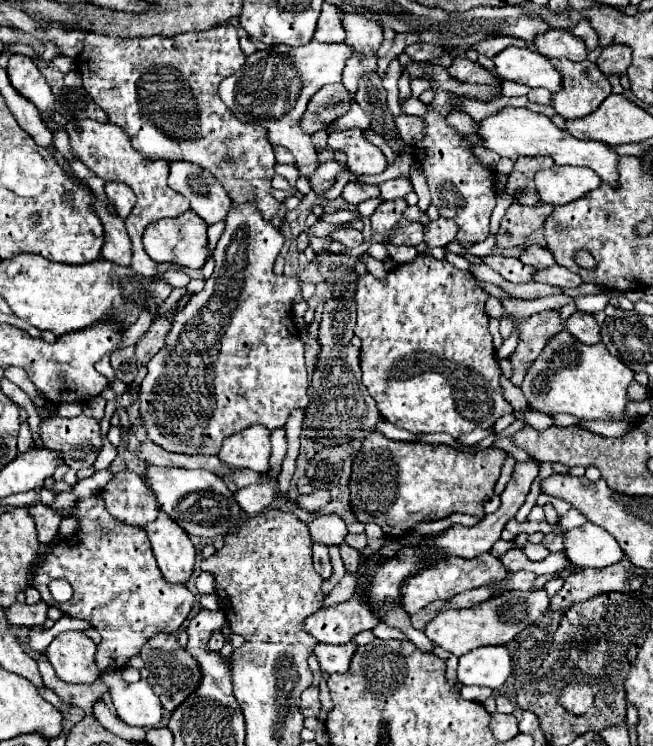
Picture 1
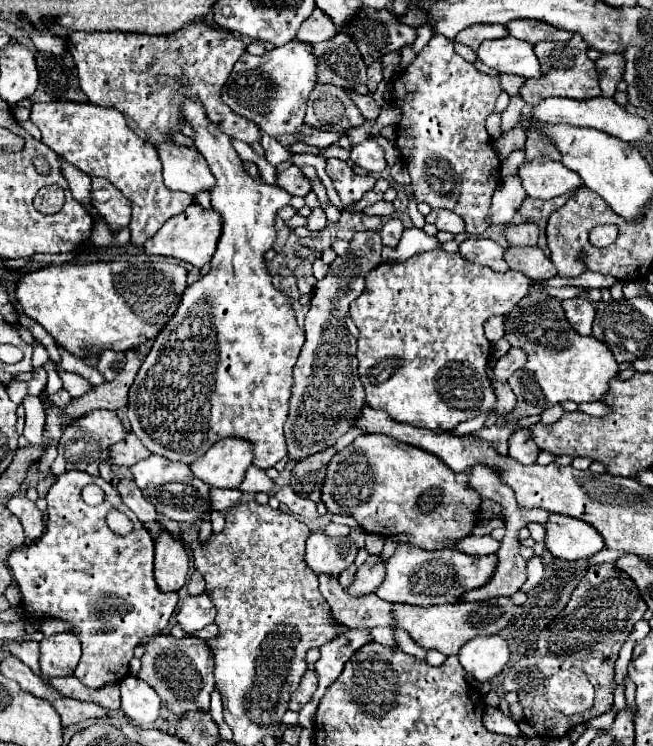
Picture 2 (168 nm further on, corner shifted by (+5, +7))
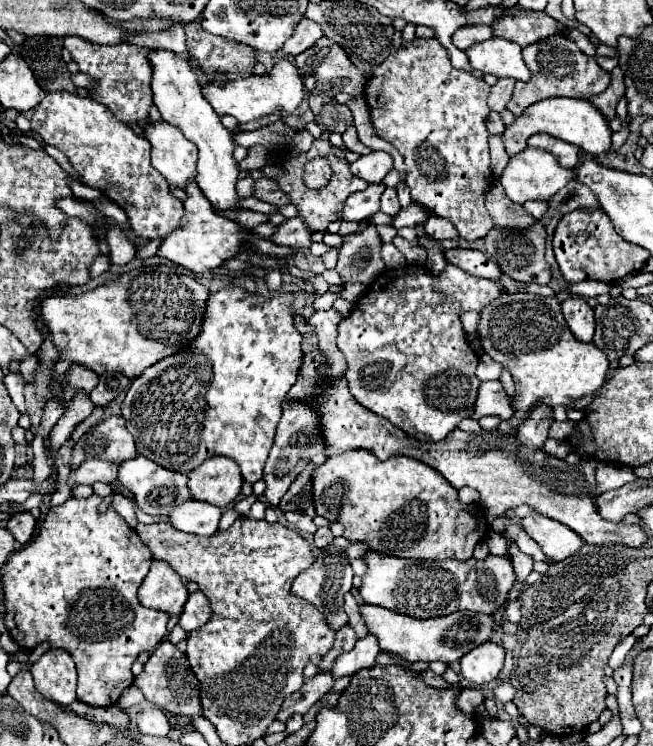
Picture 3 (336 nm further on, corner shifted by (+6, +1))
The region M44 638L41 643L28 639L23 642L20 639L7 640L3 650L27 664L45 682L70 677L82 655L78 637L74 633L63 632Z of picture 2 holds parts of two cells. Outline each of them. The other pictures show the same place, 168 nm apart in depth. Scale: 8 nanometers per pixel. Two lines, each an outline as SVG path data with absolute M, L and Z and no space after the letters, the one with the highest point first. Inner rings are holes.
M63 632L44 637L39 643L40 676L45 681L70 677L74 674L82 655L78 637L74 633Z
M12 639L4 642L3 650L6 654L19 658L22 663L29 666L35 675L40 676L40 665L38 661L40 647L38 642L29 641L28 639L23 642L20 639Z

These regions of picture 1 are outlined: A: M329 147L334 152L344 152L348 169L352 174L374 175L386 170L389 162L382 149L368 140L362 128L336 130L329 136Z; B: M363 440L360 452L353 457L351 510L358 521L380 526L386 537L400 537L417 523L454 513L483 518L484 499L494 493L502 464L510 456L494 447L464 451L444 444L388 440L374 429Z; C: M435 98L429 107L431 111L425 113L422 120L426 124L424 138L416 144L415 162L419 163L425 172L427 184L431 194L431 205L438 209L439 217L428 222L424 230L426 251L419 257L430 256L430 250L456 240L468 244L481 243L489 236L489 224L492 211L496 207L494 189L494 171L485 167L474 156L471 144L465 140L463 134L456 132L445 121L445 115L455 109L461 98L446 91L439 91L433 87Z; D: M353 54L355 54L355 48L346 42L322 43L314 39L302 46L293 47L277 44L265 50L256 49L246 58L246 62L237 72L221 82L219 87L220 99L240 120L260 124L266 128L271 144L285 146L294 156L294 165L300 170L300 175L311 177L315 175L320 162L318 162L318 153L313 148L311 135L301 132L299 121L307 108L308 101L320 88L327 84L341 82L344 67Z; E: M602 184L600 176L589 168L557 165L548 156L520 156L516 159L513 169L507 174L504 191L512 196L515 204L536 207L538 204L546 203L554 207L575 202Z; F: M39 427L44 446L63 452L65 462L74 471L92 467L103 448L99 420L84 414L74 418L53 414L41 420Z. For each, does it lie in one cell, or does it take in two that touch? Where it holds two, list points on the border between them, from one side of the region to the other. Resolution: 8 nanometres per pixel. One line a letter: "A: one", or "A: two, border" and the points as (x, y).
A: one
B: one
C: two, border (439, 217), (447, 217), (455, 223), (458, 228), (455, 239)
D: one
E: two, border (555, 163), (540, 169), (534, 175), (535, 190), (541, 202)
F: one

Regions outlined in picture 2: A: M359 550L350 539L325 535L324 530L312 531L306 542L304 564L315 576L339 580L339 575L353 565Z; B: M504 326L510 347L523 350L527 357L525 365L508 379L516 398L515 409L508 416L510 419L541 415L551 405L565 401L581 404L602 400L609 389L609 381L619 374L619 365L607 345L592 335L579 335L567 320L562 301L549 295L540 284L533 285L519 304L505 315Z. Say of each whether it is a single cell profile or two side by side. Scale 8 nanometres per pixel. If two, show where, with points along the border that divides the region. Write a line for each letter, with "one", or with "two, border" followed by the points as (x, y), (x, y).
A: one
B: one

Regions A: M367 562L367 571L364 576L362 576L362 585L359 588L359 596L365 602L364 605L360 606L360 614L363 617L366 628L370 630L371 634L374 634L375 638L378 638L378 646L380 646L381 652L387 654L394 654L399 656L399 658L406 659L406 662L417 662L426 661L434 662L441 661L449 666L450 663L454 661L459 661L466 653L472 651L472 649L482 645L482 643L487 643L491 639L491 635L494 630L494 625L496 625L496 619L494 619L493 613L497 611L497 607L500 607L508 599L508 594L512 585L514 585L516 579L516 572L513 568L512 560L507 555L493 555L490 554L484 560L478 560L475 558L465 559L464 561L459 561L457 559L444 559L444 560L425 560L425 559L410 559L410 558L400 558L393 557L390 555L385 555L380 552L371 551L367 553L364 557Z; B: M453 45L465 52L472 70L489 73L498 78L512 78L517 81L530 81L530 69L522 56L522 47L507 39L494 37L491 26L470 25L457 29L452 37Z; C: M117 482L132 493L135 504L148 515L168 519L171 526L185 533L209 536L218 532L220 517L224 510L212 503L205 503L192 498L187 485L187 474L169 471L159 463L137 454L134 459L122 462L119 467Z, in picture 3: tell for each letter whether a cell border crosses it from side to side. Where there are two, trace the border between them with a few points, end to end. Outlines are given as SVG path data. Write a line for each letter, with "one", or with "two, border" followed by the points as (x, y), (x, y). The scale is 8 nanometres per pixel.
A: two, border (365, 604), (378, 604), (395, 612), (416, 618), (441, 616), (462, 609), (492, 614)
B: two, border (493, 37), (491, 36), (475, 43), (465, 52)
C: two, border (192, 499), (176, 504), (169, 511), (168, 518)

